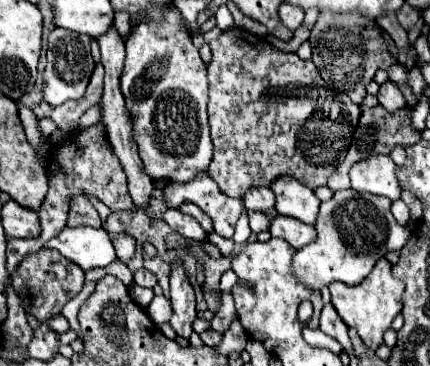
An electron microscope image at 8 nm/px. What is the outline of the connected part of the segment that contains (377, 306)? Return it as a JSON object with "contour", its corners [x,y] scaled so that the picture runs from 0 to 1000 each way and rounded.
{"contour":[[[884,708],[865,746],[828,784],[800,779],[800,773],[767,773],[763,779],[772,801],[772,833],[795,866],[795,877],[809,893],[823,893],[837,915],[837,926],[860,948],[874,954],[879,943],[893,937],[888,915],[898,899],[907,899],[912,872],[935,850],[935,801],[940,801],[940,773],[912,751],[912,719],[902,708]]]}

